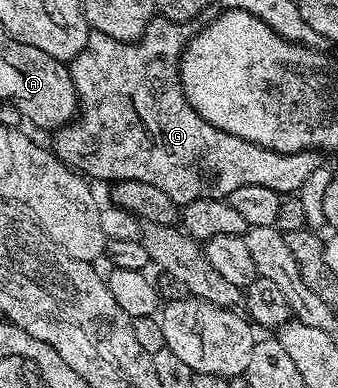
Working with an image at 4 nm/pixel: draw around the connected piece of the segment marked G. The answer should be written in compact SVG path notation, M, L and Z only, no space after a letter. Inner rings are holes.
M156 16L147 22L143 36L138 41L130 43L118 41L117 39L109 39L109 35L105 35L104 33L88 32L85 47L69 63L73 87L76 88L76 95L78 97L78 114L70 124L54 130L53 137L55 137L55 145L53 144L53 152L55 156L60 157L71 169L74 169L76 173L87 179L96 177L99 181L107 181L106 183L114 183L117 181L149 183L153 187L158 187L160 191L165 191L165 195L169 195L169 199L173 199L175 204L180 207L197 199L226 199L233 191L237 191L237 187L269 187L272 191L277 191L281 195L298 194L299 189L305 183L305 179L309 179L309 175L313 175L313 171L321 168L321 161L319 161L320 154L318 152L278 153L272 149L261 147L257 143L249 143L245 139L241 139L237 135L229 135L225 131L213 127L213 123L201 119L199 112L189 103L189 99L185 95L183 84L181 83L179 61L183 58L183 52L185 51L187 42L200 29L201 25L198 20L177 22Z

